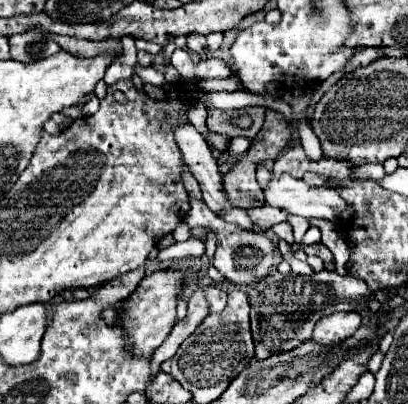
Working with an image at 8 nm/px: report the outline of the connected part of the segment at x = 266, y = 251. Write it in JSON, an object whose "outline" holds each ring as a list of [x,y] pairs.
{"outline":[[[189,199],[189,211],[185,215],[185,222],[192,229],[196,225],[209,227],[215,237],[217,237],[217,251],[213,255],[213,267],[229,281],[241,287],[251,287],[255,283],[259,283],[261,279],[265,279],[269,275],[269,271],[275,267],[275,263],[279,261],[277,257],[277,249],[275,243],[259,231],[247,231],[241,229],[235,223],[225,223],[223,219],[217,219],[217,215],[207,207],[205,201],[197,201],[197,199]]]}

